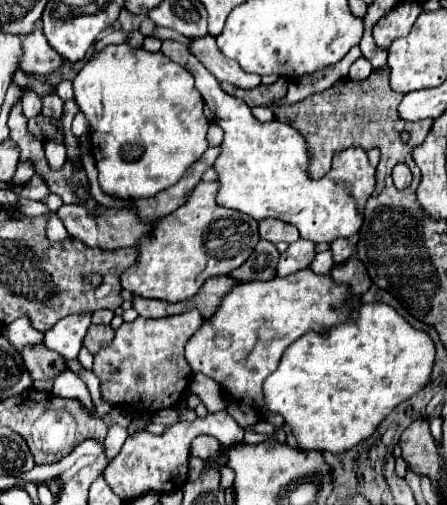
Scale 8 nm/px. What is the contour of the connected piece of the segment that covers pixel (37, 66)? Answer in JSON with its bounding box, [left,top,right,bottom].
[20,30,64,76]

